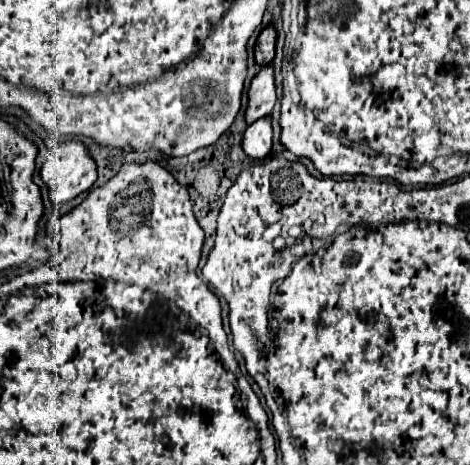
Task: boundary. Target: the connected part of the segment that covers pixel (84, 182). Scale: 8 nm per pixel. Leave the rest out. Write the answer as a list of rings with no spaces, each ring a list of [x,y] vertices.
[[[63,141],[59,143],[45,159],[41,177],[47,183],[51,197],[55,203],[67,203],[69,199],[77,197],[83,191],[89,191],[97,179],[97,165],[89,155],[89,149],[81,141]]]

